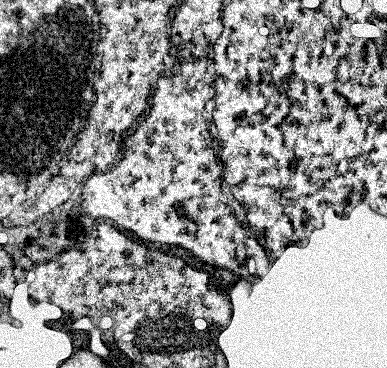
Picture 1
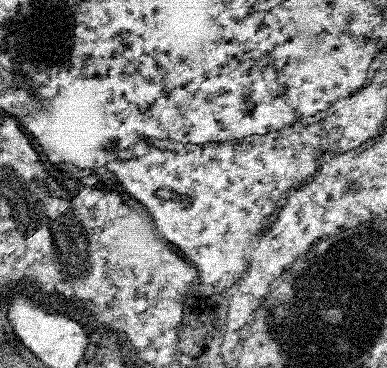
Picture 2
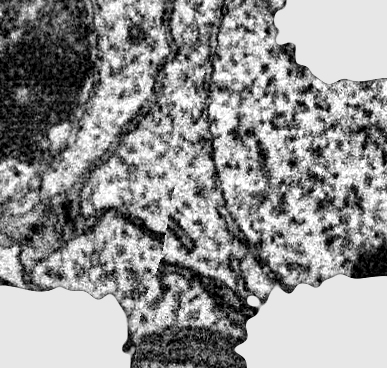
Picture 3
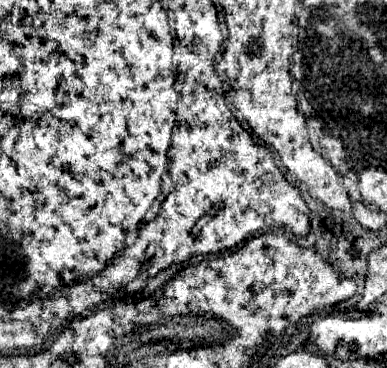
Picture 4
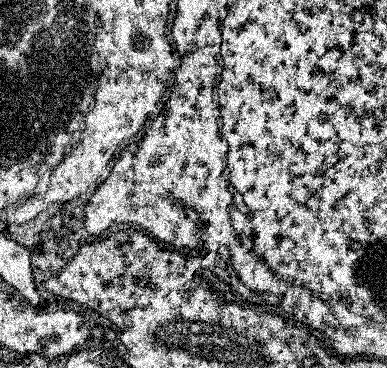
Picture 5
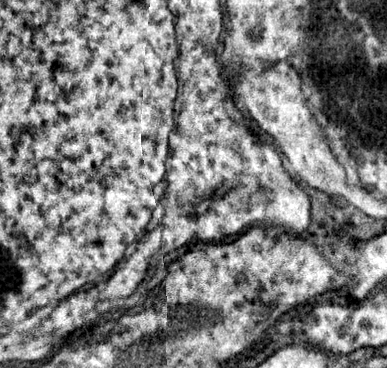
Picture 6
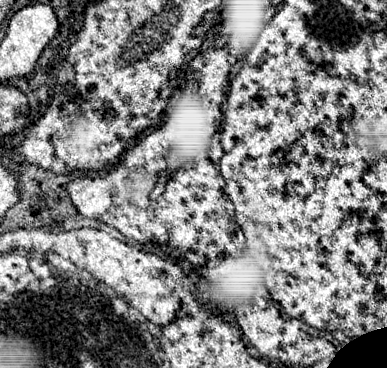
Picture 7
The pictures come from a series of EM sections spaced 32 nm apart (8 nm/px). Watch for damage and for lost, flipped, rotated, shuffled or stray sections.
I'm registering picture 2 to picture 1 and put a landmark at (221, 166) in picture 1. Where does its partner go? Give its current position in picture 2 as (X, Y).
(211, 143)

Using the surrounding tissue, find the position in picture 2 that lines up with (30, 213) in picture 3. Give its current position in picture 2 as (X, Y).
(219, 346)

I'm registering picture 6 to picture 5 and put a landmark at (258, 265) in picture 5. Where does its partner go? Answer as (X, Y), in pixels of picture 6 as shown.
(120, 271)

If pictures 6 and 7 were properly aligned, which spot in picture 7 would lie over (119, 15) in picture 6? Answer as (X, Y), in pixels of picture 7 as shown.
(345, 308)

